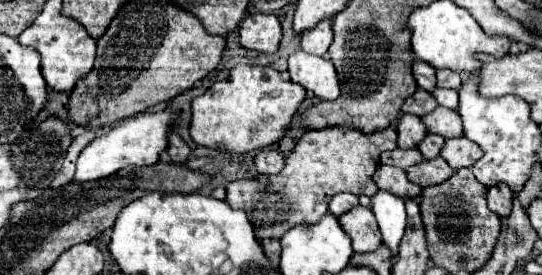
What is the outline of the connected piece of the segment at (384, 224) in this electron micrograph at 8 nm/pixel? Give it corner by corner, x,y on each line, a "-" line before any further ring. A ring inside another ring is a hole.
378,189
378,193
372,197
372,213
376,215
384,245
388,245
390,251
396,255
407,224
404,199
390,191

